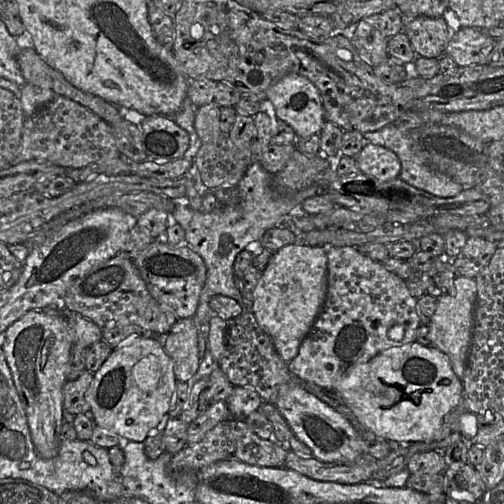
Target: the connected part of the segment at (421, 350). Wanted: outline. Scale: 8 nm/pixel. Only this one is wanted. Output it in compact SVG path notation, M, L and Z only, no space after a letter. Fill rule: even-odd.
M417 341L391 348L373 358L362 381L356 389L342 389L338 393L357 416L358 420L379 438L400 443L430 441L442 427L444 418L463 400L463 382L453 369L448 356L434 346L424 346Z

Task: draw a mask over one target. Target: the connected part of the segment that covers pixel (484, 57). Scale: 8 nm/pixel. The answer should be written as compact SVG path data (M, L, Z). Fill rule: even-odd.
M460 27L452 32L445 55L450 56L458 66L488 64L496 40L484 31L472 27Z

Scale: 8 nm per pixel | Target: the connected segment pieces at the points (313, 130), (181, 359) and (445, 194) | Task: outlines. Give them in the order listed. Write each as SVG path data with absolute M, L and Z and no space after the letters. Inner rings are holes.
M284 76L267 89L265 101L272 104L277 119L289 125L298 138L319 134L326 122L319 90L303 76Z
M178 319L162 344L173 361L176 380L189 381L196 374L200 365L198 331L193 319Z
M389 124L378 131L362 134L369 143L383 146L398 156L401 163L399 178L406 183L437 197L450 198L457 196L464 191L464 187L447 174L438 172L427 163L417 144L416 131L403 129L395 124Z

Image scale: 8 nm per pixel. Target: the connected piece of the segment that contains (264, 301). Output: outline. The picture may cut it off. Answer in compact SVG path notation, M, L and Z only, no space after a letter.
M294 243L291 245L287 245L275 252L273 252L272 257L270 258L264 272L262 273L257 286L254 290L254 299L251 304L244 304L250 305L250 311L254 314L258 324L260 327L270 336L273 341L273 344L281 357L281 359L289 363L293 360L299 351L299 348L303 342L303 340L307 337L310 333L312 327L314 326L315 321L317 320L318 316L320 315L326 300L327 295L327 249L324 247L315 247L315 246L308 246L301 243Z

